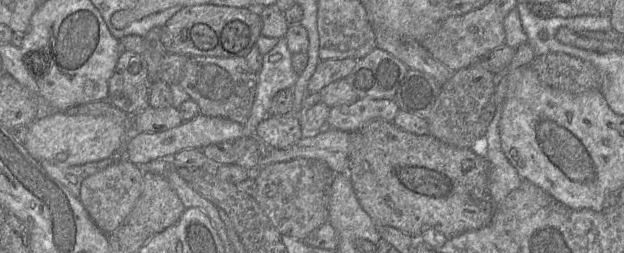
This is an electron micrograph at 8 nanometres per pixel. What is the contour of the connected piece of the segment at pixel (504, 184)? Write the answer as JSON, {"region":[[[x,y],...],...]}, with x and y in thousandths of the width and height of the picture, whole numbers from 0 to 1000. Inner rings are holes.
{"region":[[[796,403],[790,470],[772,549],[777,561],[777,625],[785,648],[784,755],[795,810],[827,751],[838,715],[803,581],[801,474],[806,407]]]}

